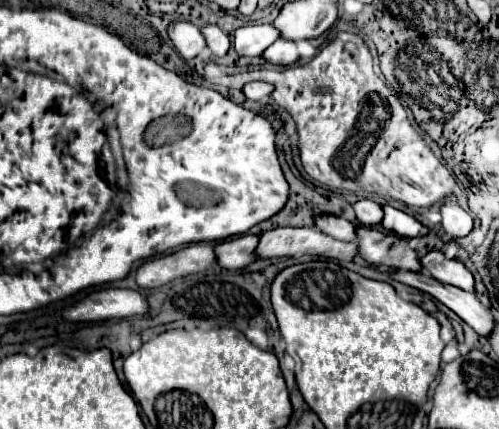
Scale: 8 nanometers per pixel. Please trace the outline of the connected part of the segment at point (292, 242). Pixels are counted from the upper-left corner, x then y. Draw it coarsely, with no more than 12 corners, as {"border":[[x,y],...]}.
{"border":[[315,228],[259,236],[259,260],[317,254],[349,262],[357,244]]}

